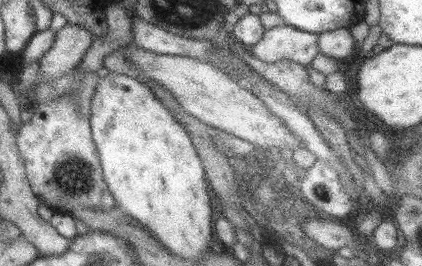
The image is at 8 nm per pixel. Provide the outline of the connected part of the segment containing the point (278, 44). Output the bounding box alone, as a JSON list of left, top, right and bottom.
[249,23,319,66]

